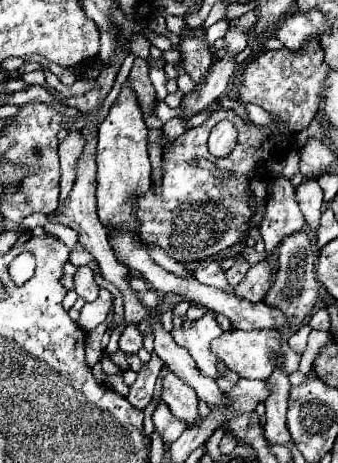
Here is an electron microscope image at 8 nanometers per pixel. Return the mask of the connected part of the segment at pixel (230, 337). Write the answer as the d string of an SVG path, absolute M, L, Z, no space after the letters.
M229 330L211 342L211 352L221 362L225 362L225 366L229 370L235 370L241 378L267 380L277 366L277 358L283 356L281 346L283 346L283 338L281 338L279 330L253 330L253 332Z

